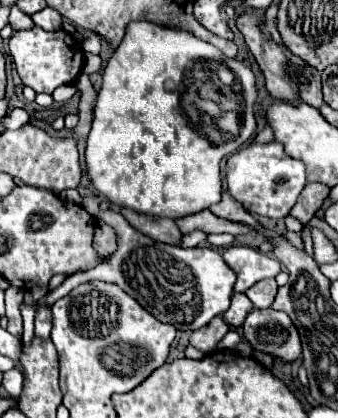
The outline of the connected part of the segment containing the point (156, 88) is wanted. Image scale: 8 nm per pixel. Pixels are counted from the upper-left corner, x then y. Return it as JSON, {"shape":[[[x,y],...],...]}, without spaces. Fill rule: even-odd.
{"shape":[[[131,21],[125,29],[125,37],[119,47],[111,53],[107,67],[103,69],[103,83],[97,95],[97,103],[93,109],[93,125],[87,141],[87,169],[89,177],[105,199],[117,203],[121,207],[129,207],[137,213],[149,213],[169,219],[179,219],[189,213],[199,213],[213,203],[221,201],[221,159],[235,153],[241,145],[249,141],[253,135],[257,121],[254,104],[257,98],[255,75],[250,67],[236,58],[226,57],[217,47],[205,43],[189,31],[177,27],[155,25],[149,21]],[[199,59],[212,60],[225,64],[242,85],[244,110],[239,124],[239,135],[231,143],[213,145],[209,139],[197,135],[185,121],[181,111],[181,83],[185,77],[185,69],[193,67]]]}

